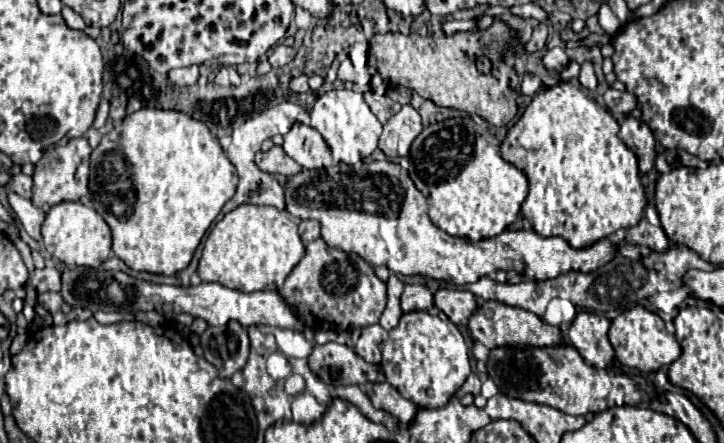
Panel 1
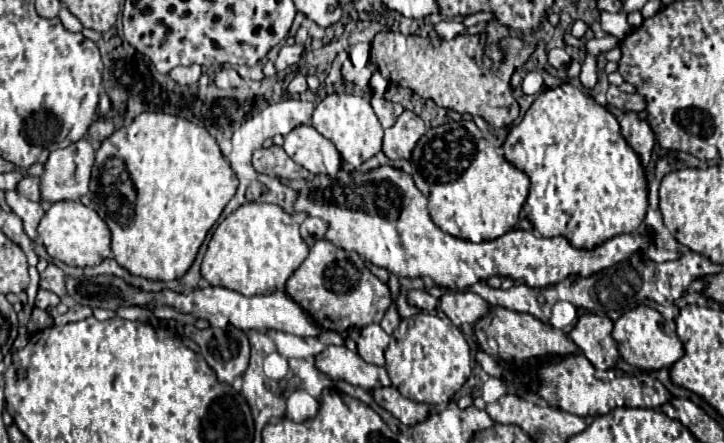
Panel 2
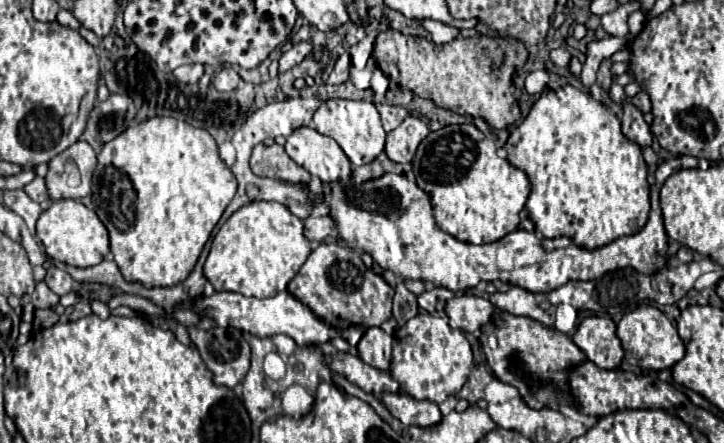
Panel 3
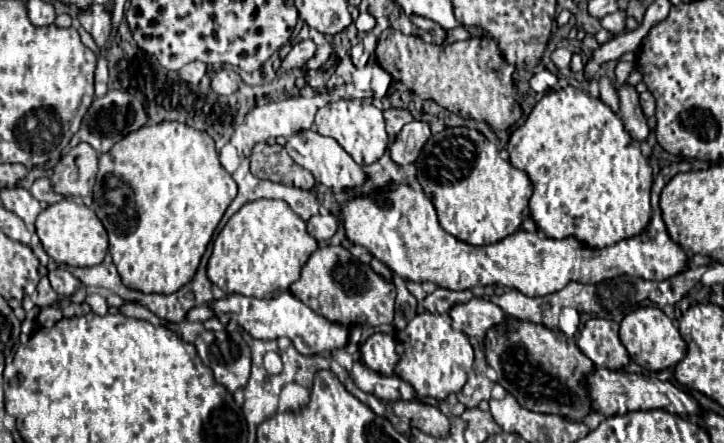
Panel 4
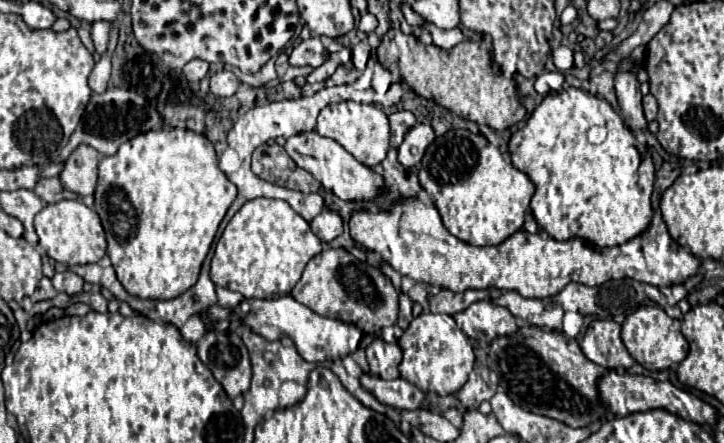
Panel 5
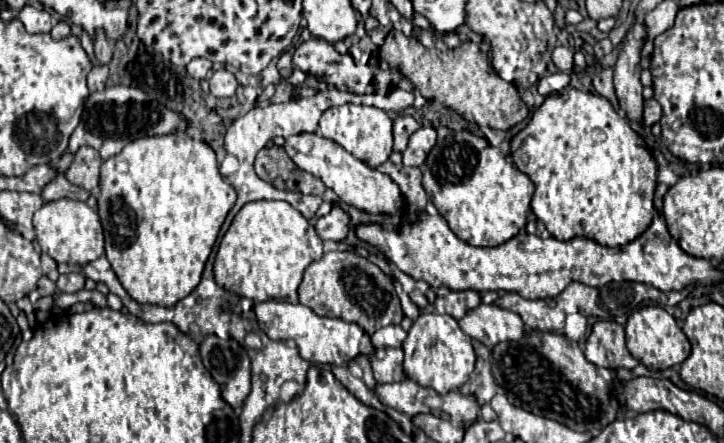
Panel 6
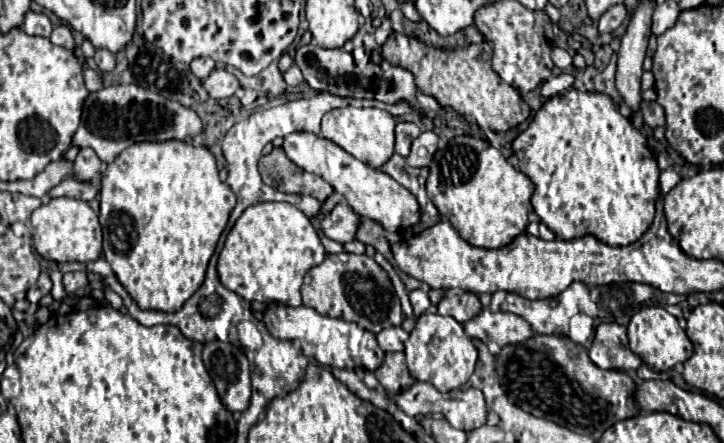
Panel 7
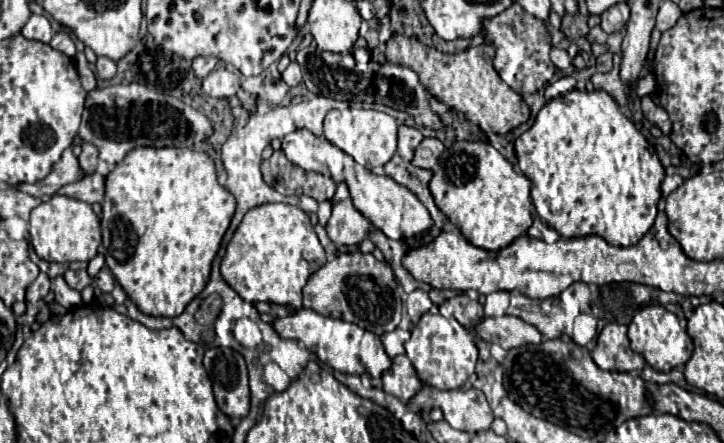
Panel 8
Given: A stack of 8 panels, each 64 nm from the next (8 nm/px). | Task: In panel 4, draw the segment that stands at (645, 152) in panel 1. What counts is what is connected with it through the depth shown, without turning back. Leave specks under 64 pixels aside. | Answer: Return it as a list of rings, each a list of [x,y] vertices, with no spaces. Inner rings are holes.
[[[624,84],[618,90],[618,96],[620,96],[620,116],[622,116],[626,132],[638,142],[646,140],[650,134],[650,128],[646,124],[646,116],[642,114],[640,104],[638,104],[638,92],[632,86]]]

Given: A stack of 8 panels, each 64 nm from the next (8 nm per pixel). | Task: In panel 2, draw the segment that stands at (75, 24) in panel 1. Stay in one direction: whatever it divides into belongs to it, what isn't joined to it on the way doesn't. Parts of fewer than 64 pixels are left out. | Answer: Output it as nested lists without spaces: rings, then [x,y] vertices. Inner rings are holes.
[[[66,6],[60,10],[60,20],[70,32],[82,32],[82,22]]]

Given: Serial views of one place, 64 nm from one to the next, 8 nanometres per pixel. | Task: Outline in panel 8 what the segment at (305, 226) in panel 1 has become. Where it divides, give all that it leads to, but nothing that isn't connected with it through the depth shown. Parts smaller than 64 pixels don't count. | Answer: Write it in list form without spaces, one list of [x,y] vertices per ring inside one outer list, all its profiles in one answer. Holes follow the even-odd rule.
[[[346,198],[332,208],[332,216],[326,224],[328,238],[342,246],[342,244],[360,244],[366,240],[370,230],[370,222],[352,206],[352,200]]]

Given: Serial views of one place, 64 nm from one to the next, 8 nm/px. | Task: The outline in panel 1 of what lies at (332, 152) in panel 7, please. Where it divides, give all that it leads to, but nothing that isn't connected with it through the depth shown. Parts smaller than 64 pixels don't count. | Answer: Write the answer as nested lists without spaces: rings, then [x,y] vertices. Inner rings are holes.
[[[294,124],[284,136],[282,148],[290,158],[294,158],[302,168],[328,168],[332,164],[330,150],[322,136],[306,124]]]

